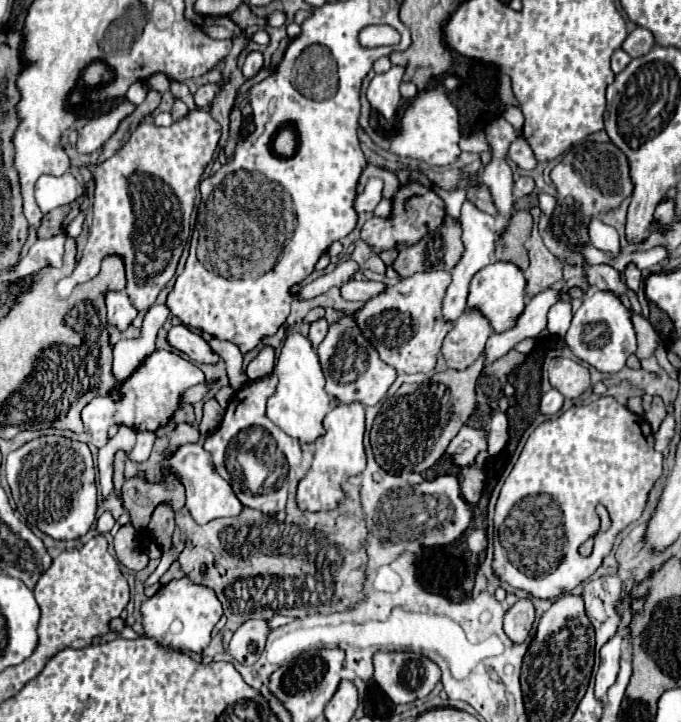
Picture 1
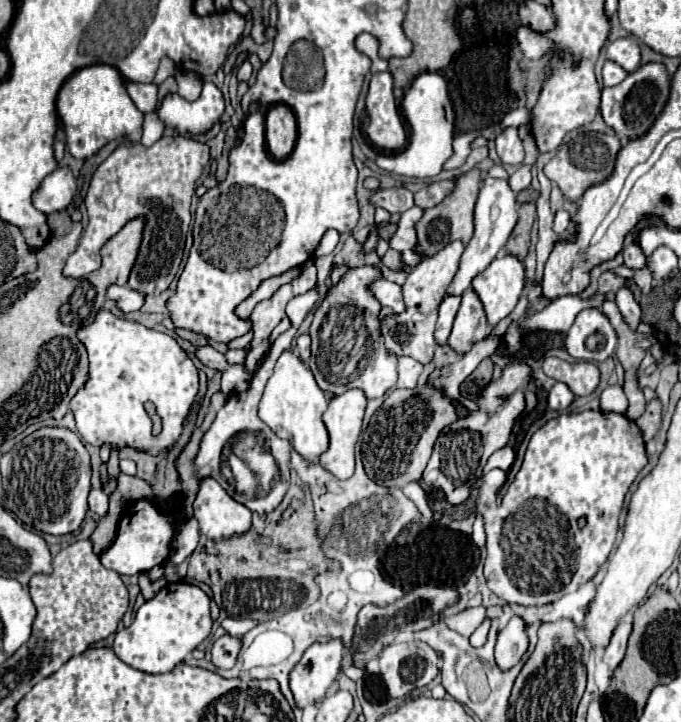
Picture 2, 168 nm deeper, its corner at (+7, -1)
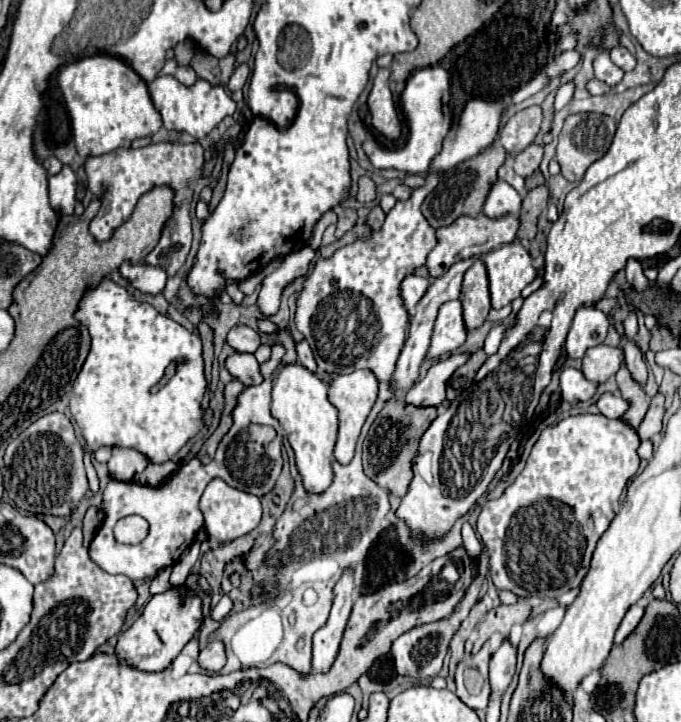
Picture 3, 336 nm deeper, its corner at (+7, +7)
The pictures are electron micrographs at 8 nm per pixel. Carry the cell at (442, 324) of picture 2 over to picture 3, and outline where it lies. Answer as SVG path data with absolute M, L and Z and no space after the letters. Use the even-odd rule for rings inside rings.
M459 300L445 302L435 322L427 358L439 358L441 354L459 348L465 342L465 336L467 336L467 330L461 316L461 302Z

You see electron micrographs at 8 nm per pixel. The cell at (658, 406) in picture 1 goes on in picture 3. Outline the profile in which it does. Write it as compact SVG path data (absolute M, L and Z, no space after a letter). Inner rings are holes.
M657 394L651 398L651 406L641 422L641 426L637 428L637 434L641 440L649 440L653 434L661 432L661 420L663 420L663 412L665 412L665 406L663 406L663 394Z

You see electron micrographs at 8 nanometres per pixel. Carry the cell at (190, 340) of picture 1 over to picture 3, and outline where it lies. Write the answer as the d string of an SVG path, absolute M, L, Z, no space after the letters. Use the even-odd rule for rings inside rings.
M231 354L225 360L225 368L233 378L243 382L245 386L255 386L261 384L261 374L259 374L259 362L255 360L253 354Z

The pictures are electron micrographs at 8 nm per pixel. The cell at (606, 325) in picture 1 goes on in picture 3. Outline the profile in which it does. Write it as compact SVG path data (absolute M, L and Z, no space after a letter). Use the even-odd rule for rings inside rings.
M581 306L569 328L565 350L571 358L583 358L591 346L603 344L609 330L609 318L595 306Z

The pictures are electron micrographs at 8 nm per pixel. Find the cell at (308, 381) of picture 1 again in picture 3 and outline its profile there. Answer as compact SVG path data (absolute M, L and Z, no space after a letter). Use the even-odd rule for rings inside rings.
M301 362L285 364L273 380L271 416L279 420L287 432L287 440L295 452L297 468L303 476L303 486L309 492L321 492L333 480L331 456L337 440L337 410L327 400L327 384L323 384Z

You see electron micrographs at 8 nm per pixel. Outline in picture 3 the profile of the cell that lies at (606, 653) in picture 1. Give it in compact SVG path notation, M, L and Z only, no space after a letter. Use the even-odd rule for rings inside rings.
M633 604L633 606L627 610L627 614L625 614L625 618L623 618L623 622L621 622L621 626L617 628L617 634L615 634L615 644L617 644L617 646L635 630L635 626L637 626L639 620L641 620L641 616L643 616L643 608L641 608L639 604Z

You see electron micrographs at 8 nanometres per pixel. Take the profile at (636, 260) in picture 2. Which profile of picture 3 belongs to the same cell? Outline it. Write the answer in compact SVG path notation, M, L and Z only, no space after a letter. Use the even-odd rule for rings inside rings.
M629 258L627 266L625 266L625 274L627 274L627 282L631 282L635 286L635 290L645 290L649 286L649 280L643 274L643 266L639 260Z

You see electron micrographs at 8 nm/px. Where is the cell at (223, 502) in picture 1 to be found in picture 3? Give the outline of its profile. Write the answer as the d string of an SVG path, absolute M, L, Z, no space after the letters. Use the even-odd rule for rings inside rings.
M213 478L207 484L199 506L201 506L203 518L205 518L205 530L207 530L209 538L217 540L217 542L229 542L229 540L235 540L239 536L245 536L261 520L261 502L259 502L259 498L253 496L253 494L241 492L237 488L231 488L221 478Z

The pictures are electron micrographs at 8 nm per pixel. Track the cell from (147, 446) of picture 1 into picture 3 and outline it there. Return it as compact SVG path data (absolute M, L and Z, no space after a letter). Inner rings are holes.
M113 448L113 456L109 460L109 470L115 478L129 482L129 480L133 480L135 474L143 472L147 464L149 464L149 460L137 450Z

